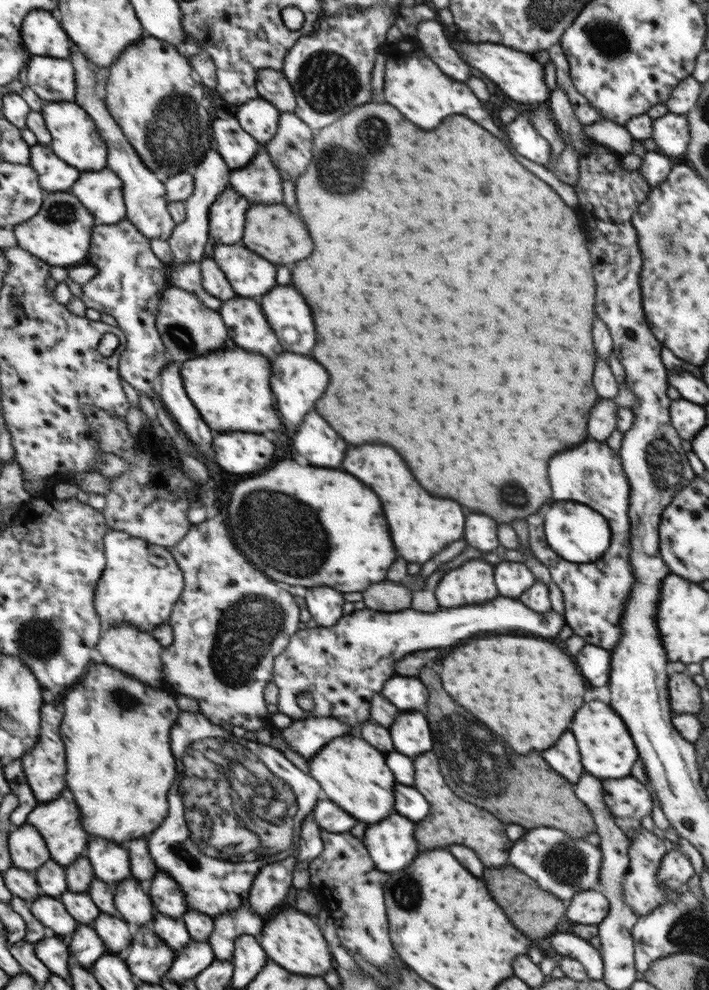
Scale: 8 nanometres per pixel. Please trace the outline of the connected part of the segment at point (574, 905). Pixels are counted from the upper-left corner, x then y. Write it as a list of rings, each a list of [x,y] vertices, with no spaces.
[[[583,890],[569,902],[567,915],[577,924],[598,925],[609,910],[609,900],[601,891]]]

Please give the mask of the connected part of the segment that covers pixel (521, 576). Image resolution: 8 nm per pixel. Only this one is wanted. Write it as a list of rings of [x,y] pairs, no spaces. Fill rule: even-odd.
[[[506,561],[496,566],[496,584],[500,584],[500,596],[518,598],[522,592],[530,590],[536,581],[524,563]]]

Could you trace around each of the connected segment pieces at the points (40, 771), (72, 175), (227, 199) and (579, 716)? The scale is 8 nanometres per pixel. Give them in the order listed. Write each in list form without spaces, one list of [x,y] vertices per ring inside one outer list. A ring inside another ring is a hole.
[[[48,703],[43,708],[43,735],[39,744],[32,752],[23,756],[24,770],[28,773],[30,784],[40,802],[59,800],[68,786],[68,750],[62,738],[62,722],[64,712],[58,706]]]
[[[39,142],[34,145],[31,165],[39,172],[41,185],[48,192],[72,190],[74,184],[82,178],[82,172],[62,160],[50,146]]]
[[[228,187],[211,210],[211,235],[217,244],[244,242],[247,218],[253,203],[234,187]]]
[[[600,700],[584,704],[580,712],[576,712],[576,724],[572,724],[572,732],[580,736],[580,754],[582,764],[588,764],[588,772],[596,778],[622,779],[628,777],[634,762],[638,760],[638,752],[630,738],[630,730],[626,730],[622,717],[616,714],[610,704]]]

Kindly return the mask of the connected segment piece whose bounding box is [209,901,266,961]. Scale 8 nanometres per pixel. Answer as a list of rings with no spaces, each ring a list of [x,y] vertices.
[[[248,901],[235,911],[230,911],[215,918],[215,931],[209,940],[220,960],[233,960],[239,936],[260,934],[266,926],[266,918],[254,910]]]

